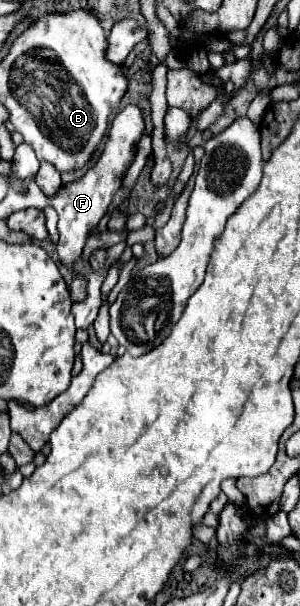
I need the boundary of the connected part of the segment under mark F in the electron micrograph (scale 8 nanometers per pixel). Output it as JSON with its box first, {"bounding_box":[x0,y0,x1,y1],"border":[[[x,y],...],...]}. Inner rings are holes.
{"bounding_box":[51,103,145,267],"border":[[[131,103],[127,105],[123,111],[119,111],[111,123],[109,129],[109,139],[105,143],[105,149],[99,157],[99,161],[75,183],[65,185],[65,189],[61,187],[57,195],[51,197],[51,207],[55,207],[55,211],[59,213],[59,243],[57,243],[57,253],[59,259],[71,267],[75,263],[75,259],[81,257],[83,253],[83,245],[89,237],[89,233],[97,227],[97,223],[101,221],[101,217],[107,213],[107,207],[111,203],[113,193],[121,187],[123,181],[123,173],[127,171],[127,165],[131,165],[133,157],[135,157],[135,149],[139,139],[145,133],[145,117],[139,105]]]}

